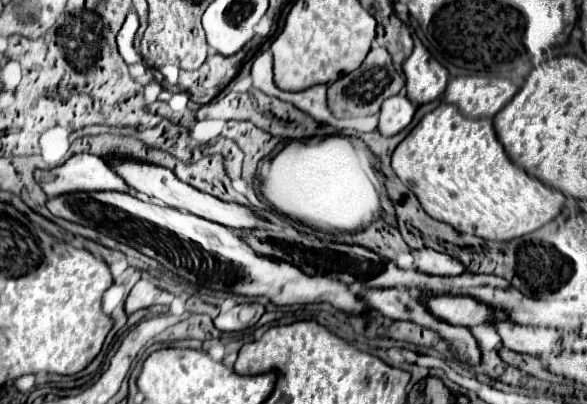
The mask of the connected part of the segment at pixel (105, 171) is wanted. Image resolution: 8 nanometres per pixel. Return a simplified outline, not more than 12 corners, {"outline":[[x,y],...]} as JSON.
{"outline":[[75,154],[63,166],[37,170],[47,196],[67,192],[135,192],[93,154]]}

